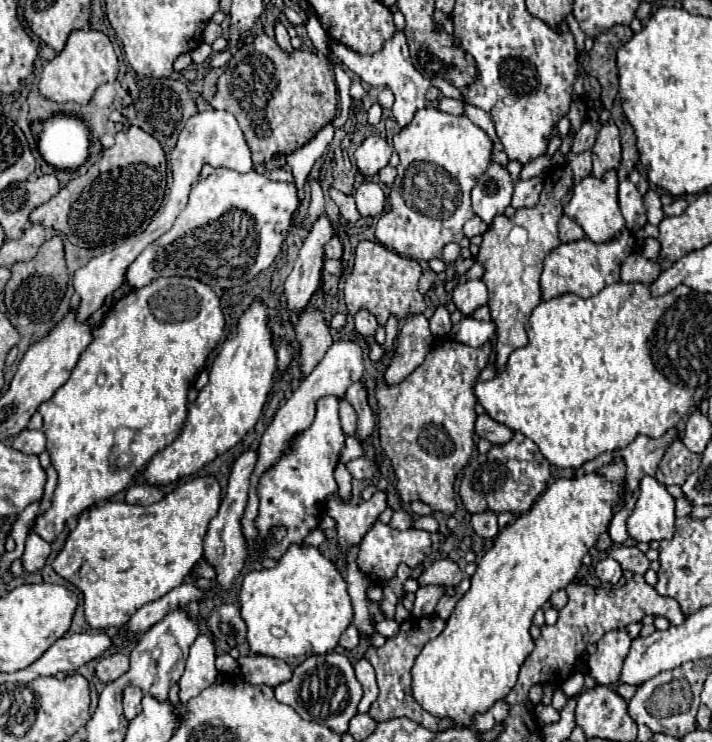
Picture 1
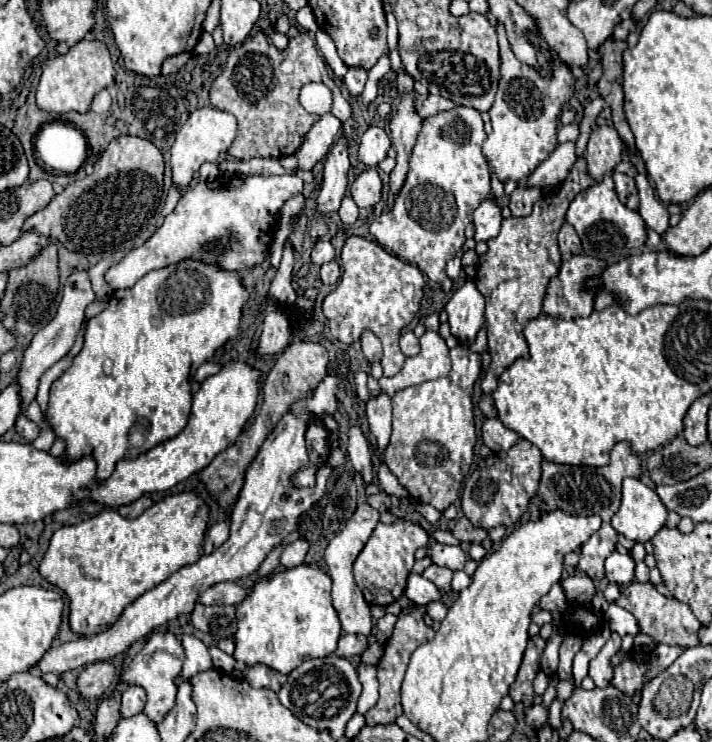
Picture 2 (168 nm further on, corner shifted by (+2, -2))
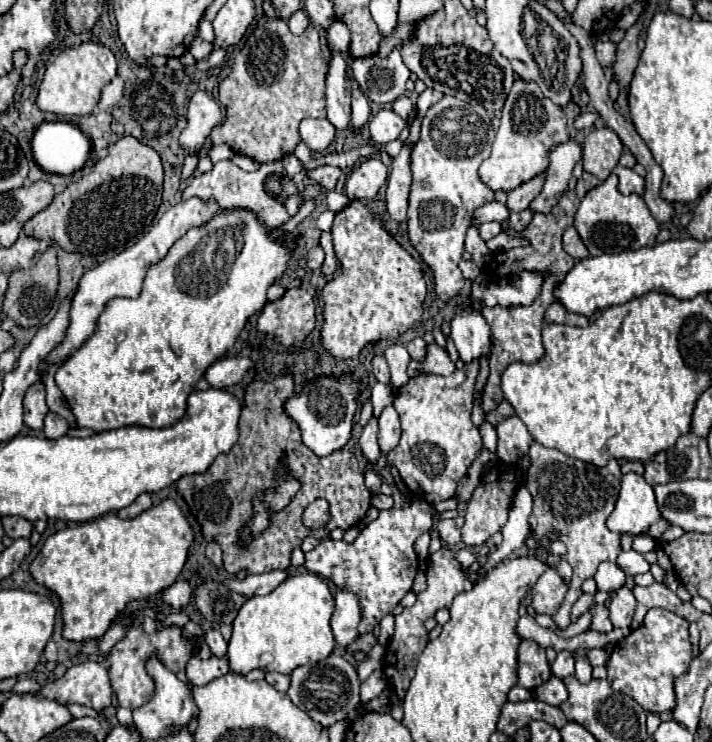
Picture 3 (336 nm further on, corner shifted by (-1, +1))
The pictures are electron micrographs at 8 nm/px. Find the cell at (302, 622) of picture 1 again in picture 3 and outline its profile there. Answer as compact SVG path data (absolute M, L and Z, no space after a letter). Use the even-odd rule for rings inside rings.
M314 572L288 576L270 594L248 598L232 624L234 632L228 642L228 654L226 654L230 662L230 670L236 674L248 674L254 668L262 668L262 670L276 670L282 674L290 674L296 666L316 664L318 660L324 660L336 646L332 628L330 628L332 612L334 612L334 596L328 584Z

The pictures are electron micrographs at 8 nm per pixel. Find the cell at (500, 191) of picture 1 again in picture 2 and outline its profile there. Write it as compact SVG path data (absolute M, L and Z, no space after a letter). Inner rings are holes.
M487 199L483 201L473 215L473 223L475 223L475 241L489 241L499 233L501 227L501 207L493 201Z

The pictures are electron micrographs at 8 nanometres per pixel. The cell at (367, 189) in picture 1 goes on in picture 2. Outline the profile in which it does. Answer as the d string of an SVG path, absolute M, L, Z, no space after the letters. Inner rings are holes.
M375 167L365 169L349 187L353 201L357 203L357 207L373 207L375 203L379 203L381 199L381 177L379 171Z

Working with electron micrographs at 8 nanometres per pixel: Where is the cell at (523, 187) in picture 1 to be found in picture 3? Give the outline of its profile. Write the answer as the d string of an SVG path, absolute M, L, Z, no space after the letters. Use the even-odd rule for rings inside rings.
M526 208L522 212L510 212L510 226L514 230L524 230L528 226L528 222L532 220L532 216L534 216L534 212L530 208Z

